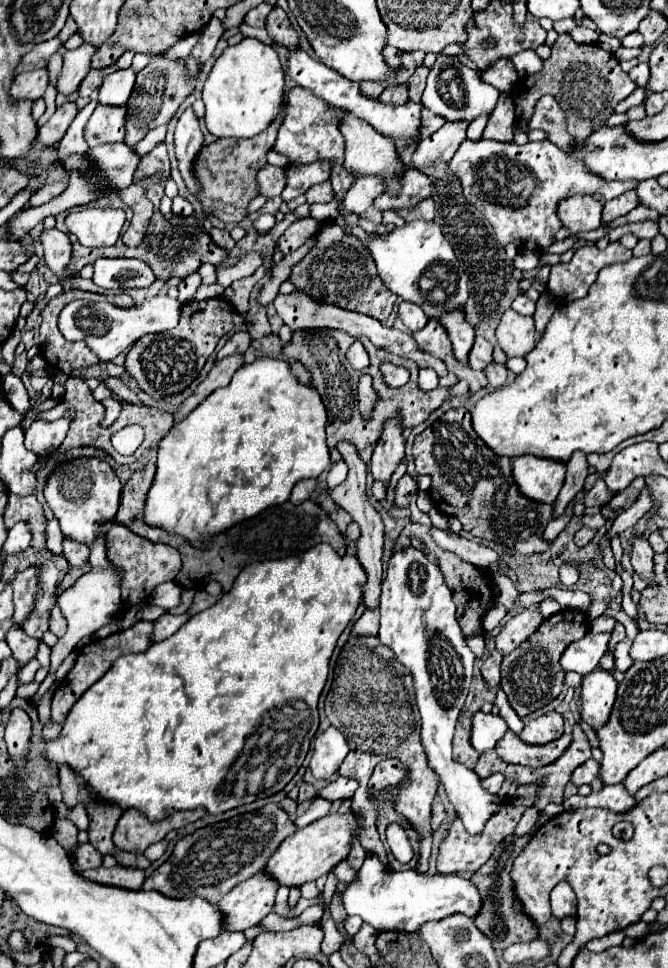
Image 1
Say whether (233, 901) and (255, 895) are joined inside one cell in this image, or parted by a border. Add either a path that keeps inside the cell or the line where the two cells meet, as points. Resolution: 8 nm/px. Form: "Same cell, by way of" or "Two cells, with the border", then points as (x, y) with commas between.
Same cell, by way of (238, 896)

